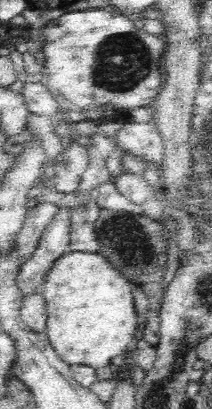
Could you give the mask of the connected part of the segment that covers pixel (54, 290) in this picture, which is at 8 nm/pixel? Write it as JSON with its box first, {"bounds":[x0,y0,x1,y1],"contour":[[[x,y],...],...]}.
{"bounds":[44,251,139,368],"contour":[[[68,251],[47,272],[44,298],[47,301],[45,331],[63,362],[105,368],[135,342],[139,313],[134,288],[101,253]]]}

